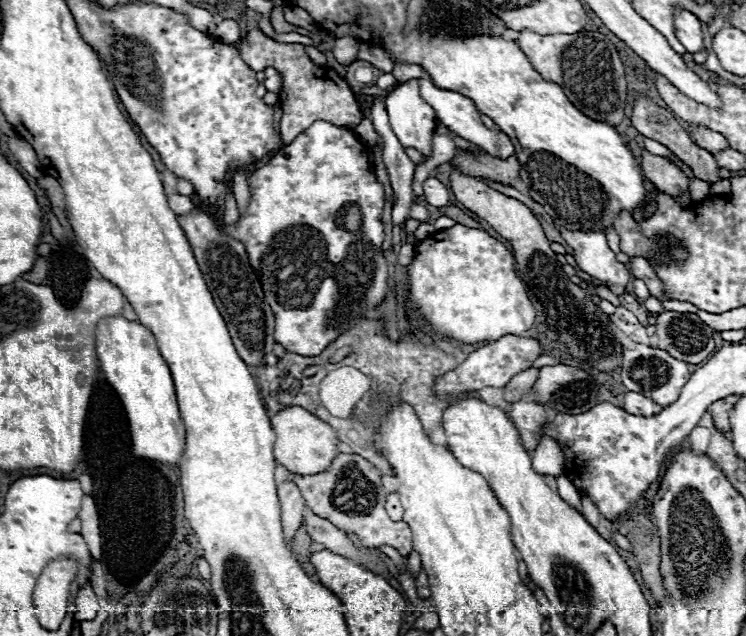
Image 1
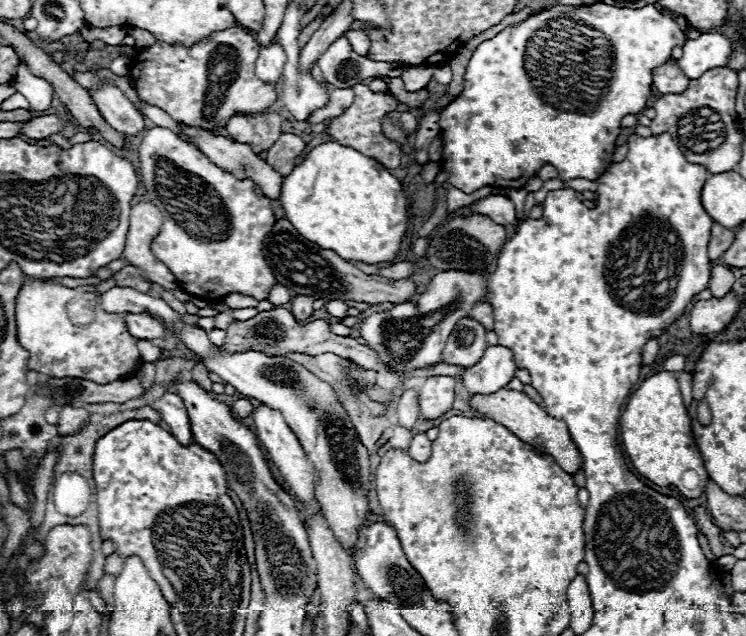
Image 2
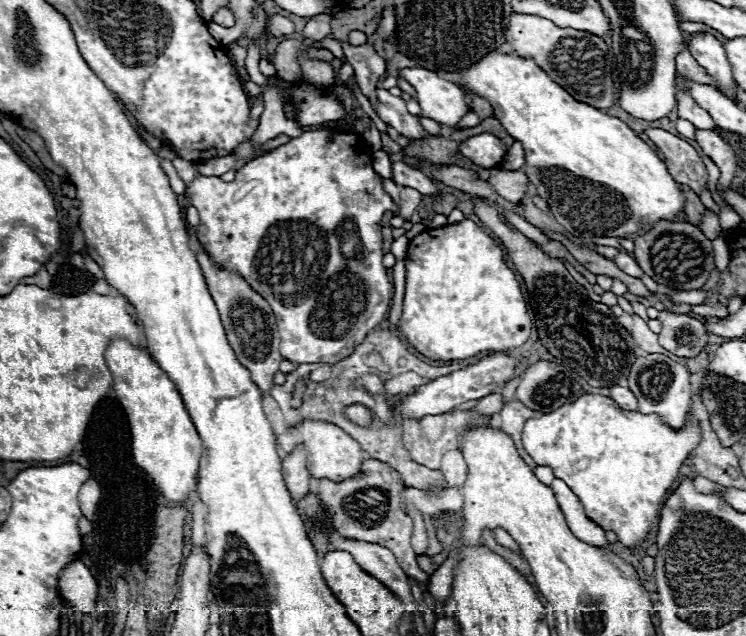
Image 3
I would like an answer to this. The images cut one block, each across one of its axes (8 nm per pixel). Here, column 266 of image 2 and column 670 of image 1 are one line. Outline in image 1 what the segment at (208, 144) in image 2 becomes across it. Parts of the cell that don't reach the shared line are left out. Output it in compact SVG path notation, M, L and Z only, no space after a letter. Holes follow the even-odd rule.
M650 152L640 154L640 166L644 176L664 194L676 198L688 192L688 176L674 164L670 164L664 156L654 156Z

